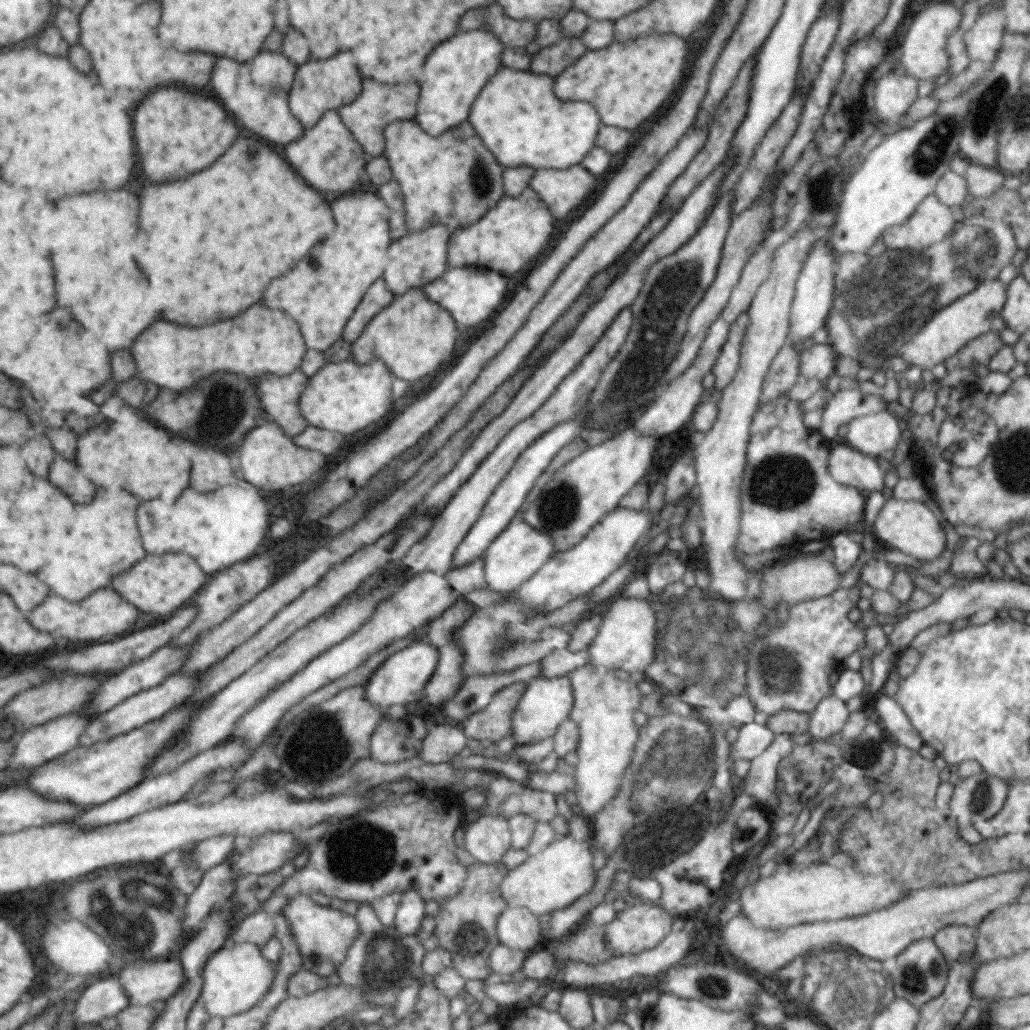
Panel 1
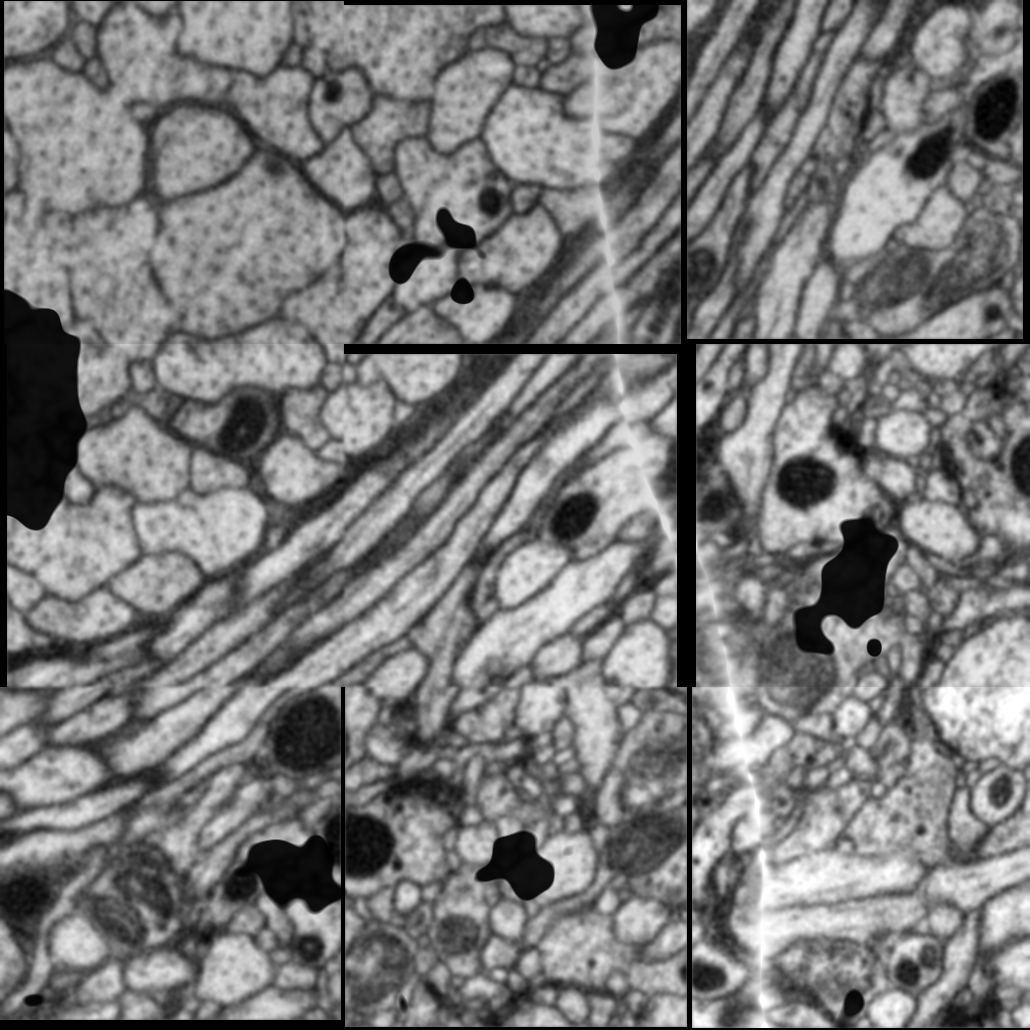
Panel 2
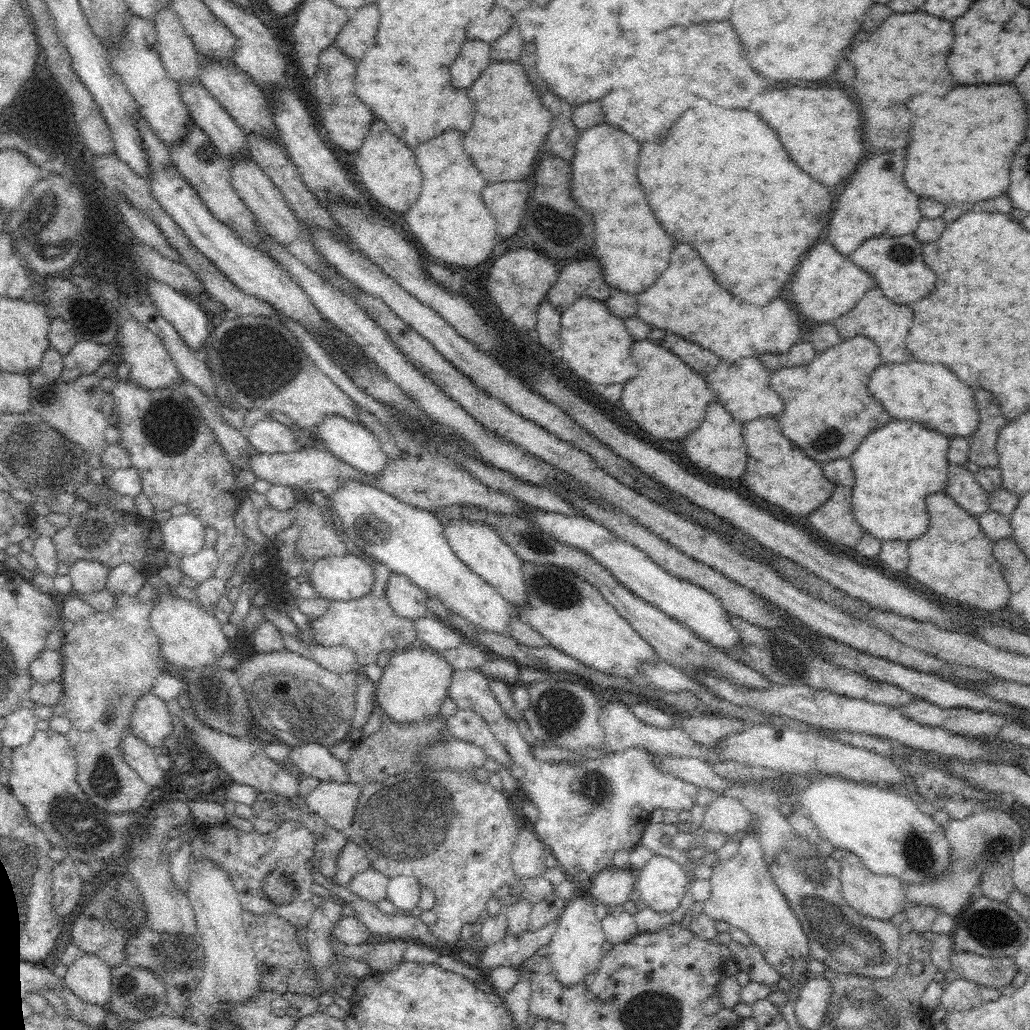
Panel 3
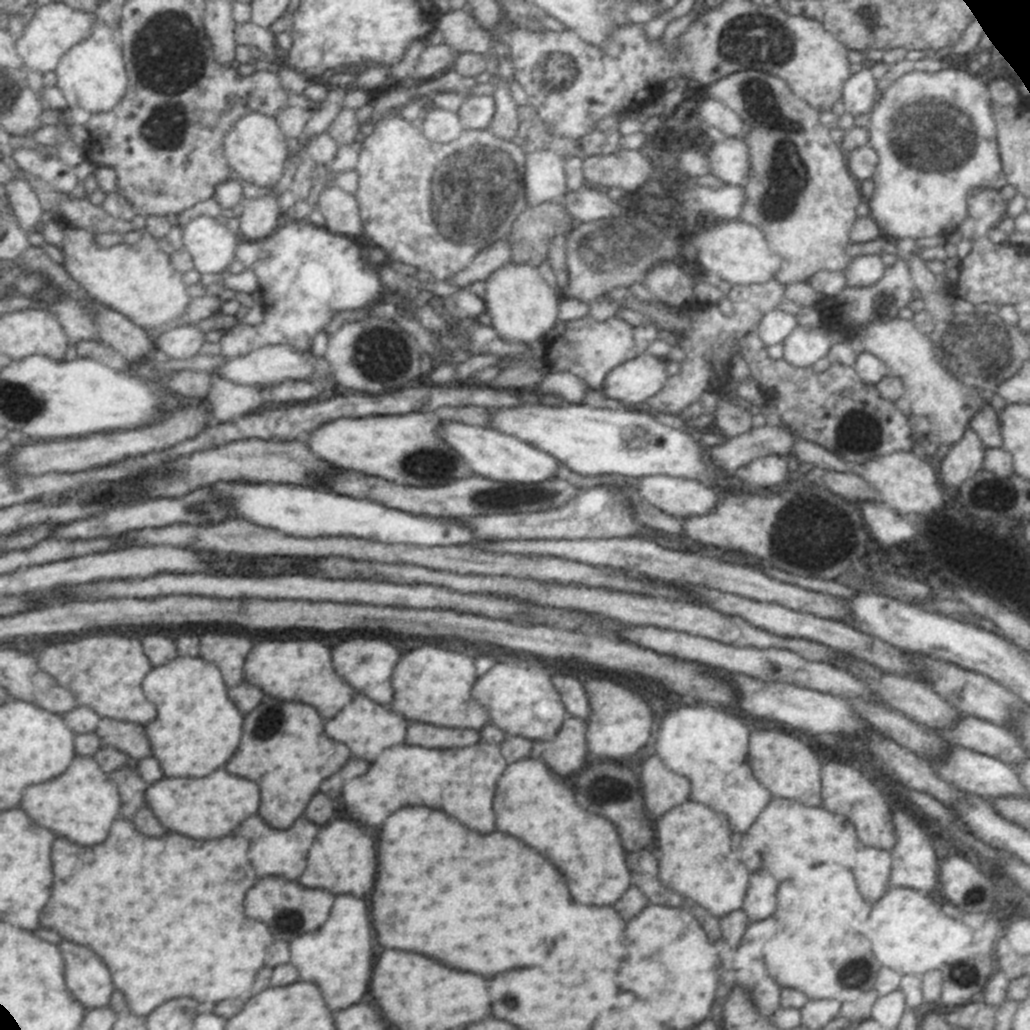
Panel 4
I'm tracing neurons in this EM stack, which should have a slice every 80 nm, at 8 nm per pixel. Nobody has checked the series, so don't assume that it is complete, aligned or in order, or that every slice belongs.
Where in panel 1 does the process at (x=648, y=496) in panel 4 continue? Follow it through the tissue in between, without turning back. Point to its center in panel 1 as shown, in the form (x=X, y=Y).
(x=401, y=679)

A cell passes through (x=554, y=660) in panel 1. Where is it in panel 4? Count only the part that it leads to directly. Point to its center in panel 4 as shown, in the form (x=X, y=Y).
(x=567, y=386)

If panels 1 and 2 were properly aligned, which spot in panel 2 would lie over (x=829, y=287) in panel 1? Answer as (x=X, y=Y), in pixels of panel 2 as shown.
(x=833, y=282)

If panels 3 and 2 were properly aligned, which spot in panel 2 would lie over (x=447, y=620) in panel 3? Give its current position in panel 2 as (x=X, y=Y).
(x=597, y=616)

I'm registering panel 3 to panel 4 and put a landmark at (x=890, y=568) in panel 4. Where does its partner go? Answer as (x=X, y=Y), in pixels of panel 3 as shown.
(x=204, y=298)

